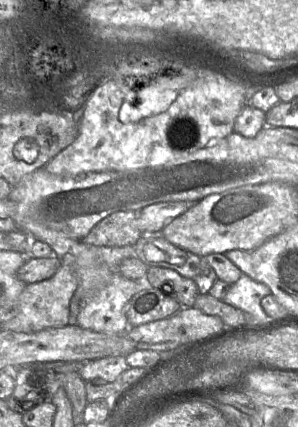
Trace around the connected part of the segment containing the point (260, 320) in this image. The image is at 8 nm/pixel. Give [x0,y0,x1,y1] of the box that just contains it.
[223,273,278,330]

